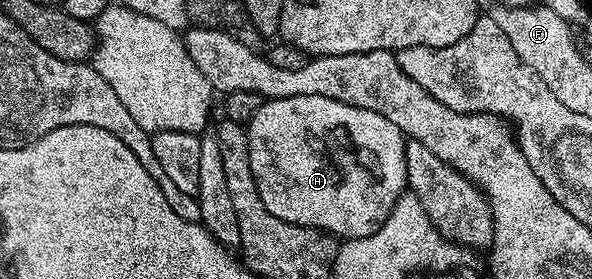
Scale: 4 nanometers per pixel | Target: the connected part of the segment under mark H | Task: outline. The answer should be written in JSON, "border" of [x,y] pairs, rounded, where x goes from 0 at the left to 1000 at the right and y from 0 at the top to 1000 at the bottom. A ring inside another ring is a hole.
{"border":[[[497,341],[483,355],[453,355],[429,398],[426,423],[416,437],[419,470],[419,523],[422,527],[422,613],[432,645],[436,699],[443,699],[443,728],[449,728],[449,756],[456,771],[470,771],[483,799],[497,814],[524,814],[525,821],[544,821],[549,835],[561,839],[569,857],[593,857],[596,849],[623,849],[652,799],[659,756],[672,728],[672,713],[682,703],[689,645],[686,642],[686,541],[682,523],[686,495],[659,427],[632,398],[618,398],[611,384],[586,376],[564,355],[551,355],[544,341]]]}

